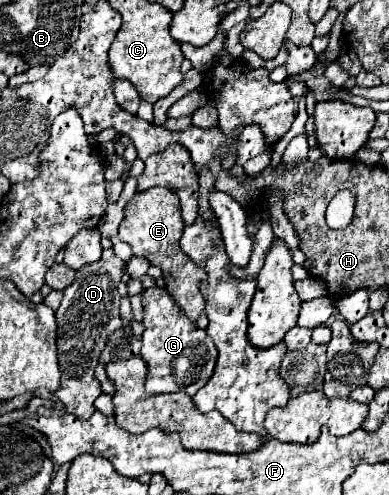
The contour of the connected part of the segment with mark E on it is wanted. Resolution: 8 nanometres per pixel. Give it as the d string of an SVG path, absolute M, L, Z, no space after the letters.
M151 188L145 192L135 192L135 196L127 202L125 216L119 224L119 238L131 246L133 256L147 258L151 264L155 264L163 270L167 290L173 294L179 308L191 320L197 320L205 308L205 298L203 298L199 286L201 286L201 282L207 280L207 272L181 252L179 238L183 234L183 228L185 228L185 224L181 218L177 194L167 188Z

